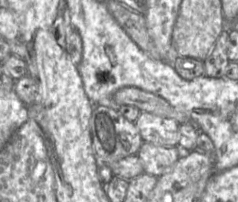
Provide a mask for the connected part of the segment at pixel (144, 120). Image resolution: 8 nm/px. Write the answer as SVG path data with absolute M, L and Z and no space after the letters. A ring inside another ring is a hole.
M142 111L135 124L144 142L165 147L175 147L179 144L180 124L174 119Z

